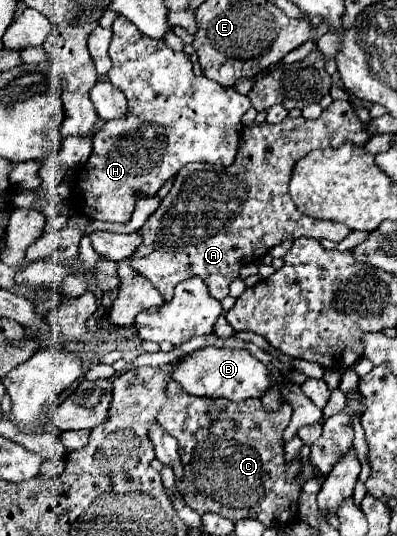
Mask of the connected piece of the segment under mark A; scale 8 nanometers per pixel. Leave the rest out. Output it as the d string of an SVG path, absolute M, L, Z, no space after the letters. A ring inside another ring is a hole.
M333 100L333 104L331 104L327 110L323 110L321 116L315 118L315 120L305 120L303 116L299 116L299 118L285 118L285 120L279 122L279 124L267 124L267 122L265 122L265 124L261 124L261 126L259 126L259 124L253 124L251 128L245 128L245 130L243 130L243 140L245 140L245 144L243 144L243 148L237 152L237 158L235 158L235 162L233 162L231 166L225 168L225 166L207 166L207 164L187 164L187 166L183 166L183 170L179 170L179 174L175 174L173 188L171 188L169 194L161 200L159 208L157 208L157 210L147 218L147 222L139 228L139 236L141 236L143 240L141 240L141 244L135 248L135 252L127 258L129 266L131 266L137 274L141 274L141 276L145 276L147 280L151 280L151 284L161 292L161 296L163 296L165 302L169 302L169 300L173 298L173 290L175 290L175 286L177 286L179 282L183 282L183 280L187 280L187 278L193 278L193 276L199 276L199 278L205 282L205 286L209 288L209 294L211 294L215 300L221 300L221 298L225 298L225 296L229 294L231 278L239 274L239 268L241 268L243 264L247 264L247 262L251 262L251 260L259 260L259 258L261 258L263 254L267 254L273 246L277 246L279 242L283 242L283 240L287 240L287 238L295 240L295 238L307 236L307 238L315 238L315 240L333 240L333 242L341 242L351 230L347 230L347 226L335 224L335 222L331 222L331 220L315 220L315 218L309 218L309 216L299 214L299 212L295 210L293 202L291 202L287 184L289 184L291 170L293 170L295 162L297 162L299 158L303 158L305 154L309 154L311 150L319 150L319 148L339 148L341 144L347 144L347 142L351 142L351 144L361 144L361 146L363 146L369 138L371 138L371 136L363 130L363 122L355 116L351 104L345 102L345 100Z

